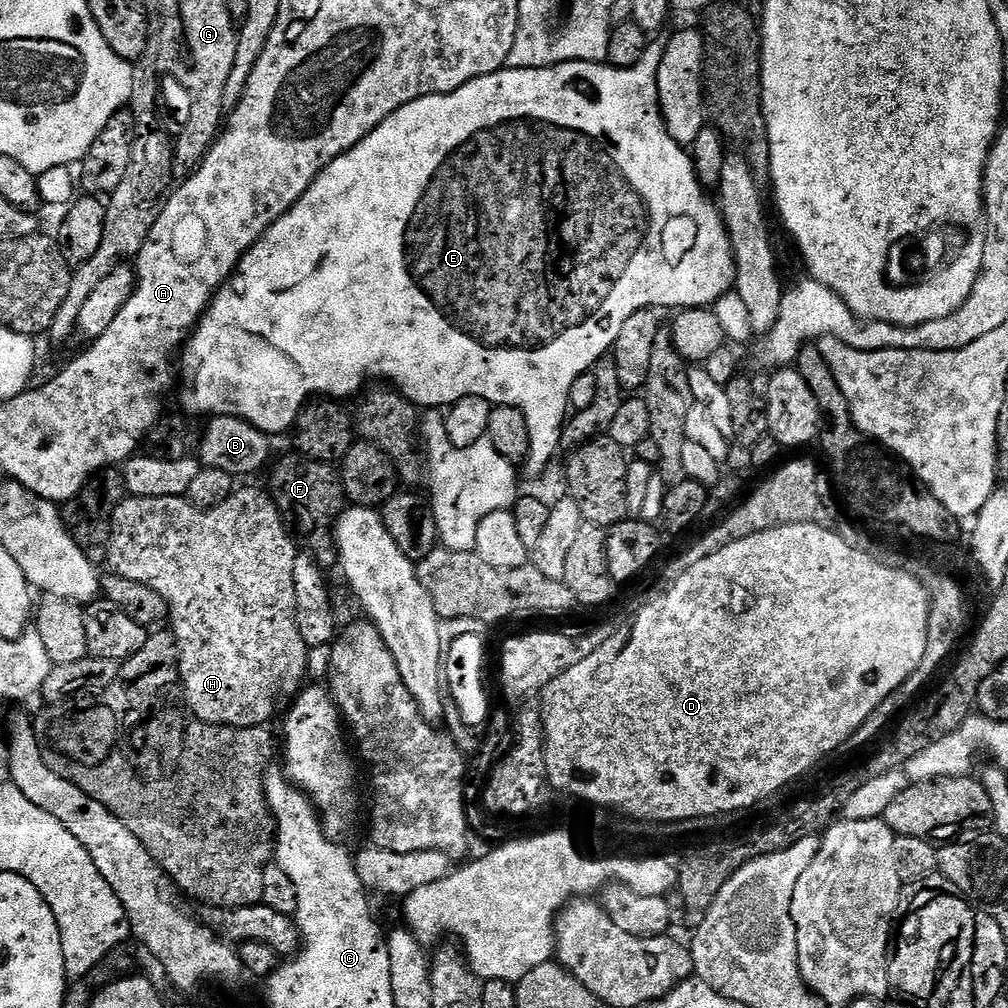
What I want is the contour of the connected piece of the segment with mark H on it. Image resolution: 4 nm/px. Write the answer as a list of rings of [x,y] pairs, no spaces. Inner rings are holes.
[[[263,487],[240,488],[228,495],[220,504],[212,507],[196,507],[184,496],[134,496],[129,495],[120,501],[120,505],[112,515],[112,537],[108,543],[106,564],[111,571],[122,578],[131,578],[134,582],[142,582],[142,586],[150,586],[162,594],[168,604],[167,623],[176,637],[178,649],[179,683],[182,685],[182,696],[185,696],[186,707],[192,715],[204,720],[207,724],[231,724],[235,728],[255,728],[267,725],[268,719],[276,712],[283,696],[295,697],[305,683],[304,675],[308,672],[308,655],[310,649],[302,642],[300,627],[296,621],[296,595],[294,594],[294,558],[298,548],[288,537],[289,525],[280,515],[278,506],[271,495]]]

